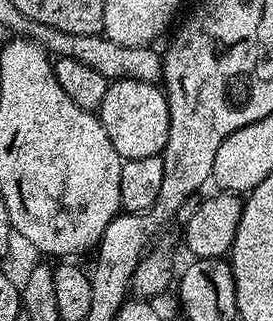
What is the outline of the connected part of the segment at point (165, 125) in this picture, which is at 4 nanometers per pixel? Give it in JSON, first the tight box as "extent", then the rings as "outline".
{"extent":[97,80,169,158],"outline":[[[141,80],[112,81],[105,92],[105,100],[99,106],[97,117],[103,123],[105,132],[119,153],[120,158],[144,158],[154,154],[162,155],[165,144],[169,140],[169,104],[166,93],[156,83]]]}

